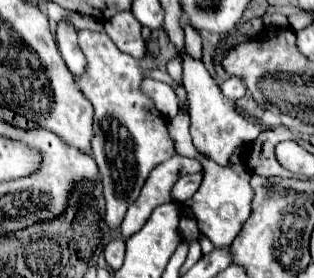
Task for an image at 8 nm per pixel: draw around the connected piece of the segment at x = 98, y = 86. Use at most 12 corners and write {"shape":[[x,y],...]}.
{"shape":[[78,30],[94,106],[92,156],[108,230],[174,156],[166,118],[140,92],[156,68]]}

